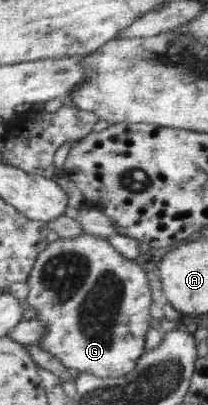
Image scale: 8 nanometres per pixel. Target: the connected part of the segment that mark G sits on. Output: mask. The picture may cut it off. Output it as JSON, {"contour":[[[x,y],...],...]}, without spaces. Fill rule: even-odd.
{"contour":[[[87,233],[78,235],[74,238],[61,238],[50,243],[48,249],[45,249],[37,261],[37,265],[33,269],[29,280],[28,286],[30,292],[26,301],[33,309],[36,310],[36,317],[47,324],[46,336],[42,337],[42,340],[38,345],[48,353],[57,357],[65,368],[77,369],[79,374],[88,373],[89,375],[96,375],[103,378],[122,378],[124,375],[131,373],[137,367],[138,361],[141,356],[146,352],[146,335],[151,330],[151,313],[149,313],[149,307],[153,303],[153,297],[151,297],[151,285],[149,285],[149,279],[147,279],[147,273],[143,270],[142,265],[137,265],[134,260],[125,258],[123,254],[119,253],[108,238],[101,237],[100,235],[89,235]]]}

